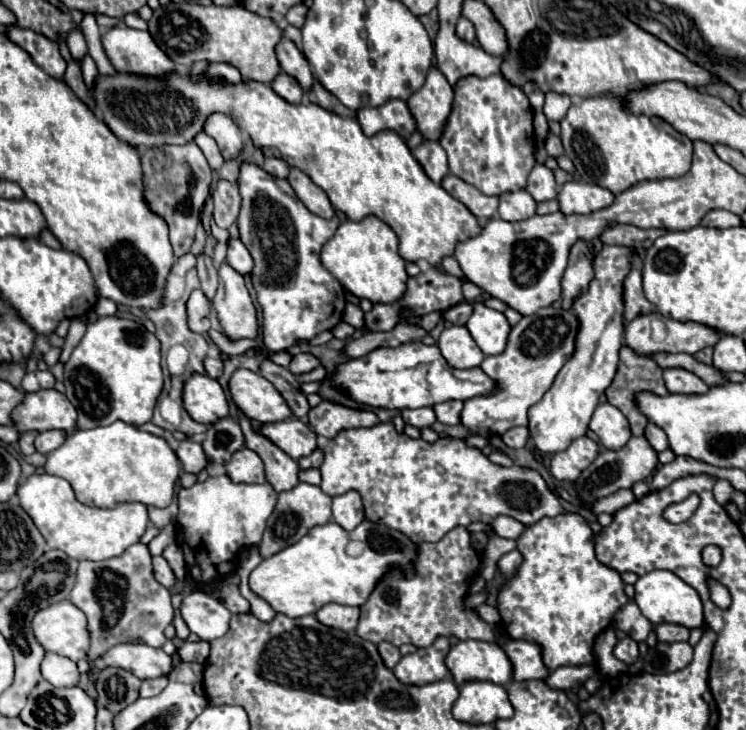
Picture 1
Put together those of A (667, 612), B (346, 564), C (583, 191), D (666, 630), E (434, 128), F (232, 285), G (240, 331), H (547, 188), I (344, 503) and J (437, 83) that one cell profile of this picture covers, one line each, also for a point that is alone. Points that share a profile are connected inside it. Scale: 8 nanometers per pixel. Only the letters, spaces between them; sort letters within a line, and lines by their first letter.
A
B
C
D
E J
F G
H
I

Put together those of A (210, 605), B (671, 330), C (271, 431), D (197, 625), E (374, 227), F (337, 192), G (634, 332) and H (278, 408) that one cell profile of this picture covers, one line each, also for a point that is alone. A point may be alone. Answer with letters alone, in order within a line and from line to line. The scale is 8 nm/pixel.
A D
B G
C
E
F
H

